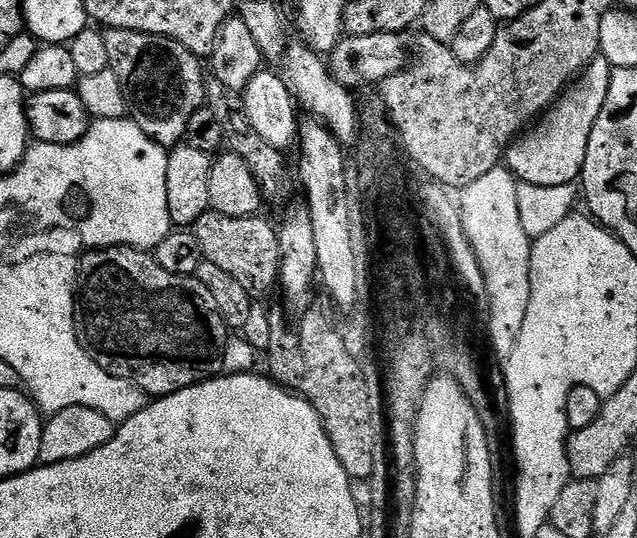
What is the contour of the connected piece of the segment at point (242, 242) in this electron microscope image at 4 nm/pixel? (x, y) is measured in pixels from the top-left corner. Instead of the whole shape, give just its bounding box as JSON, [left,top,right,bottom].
[194,212,280,296]

